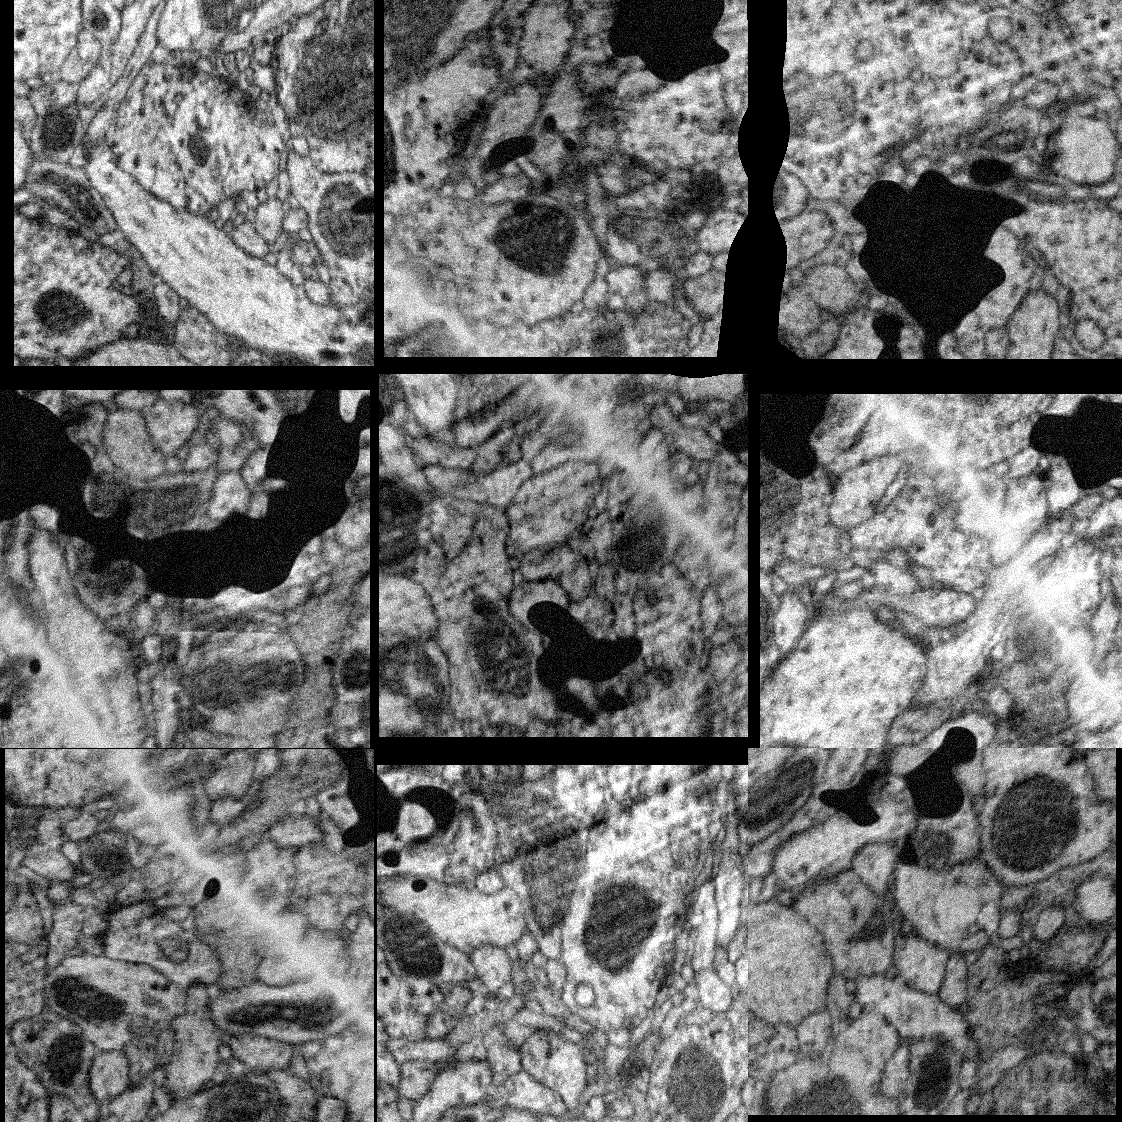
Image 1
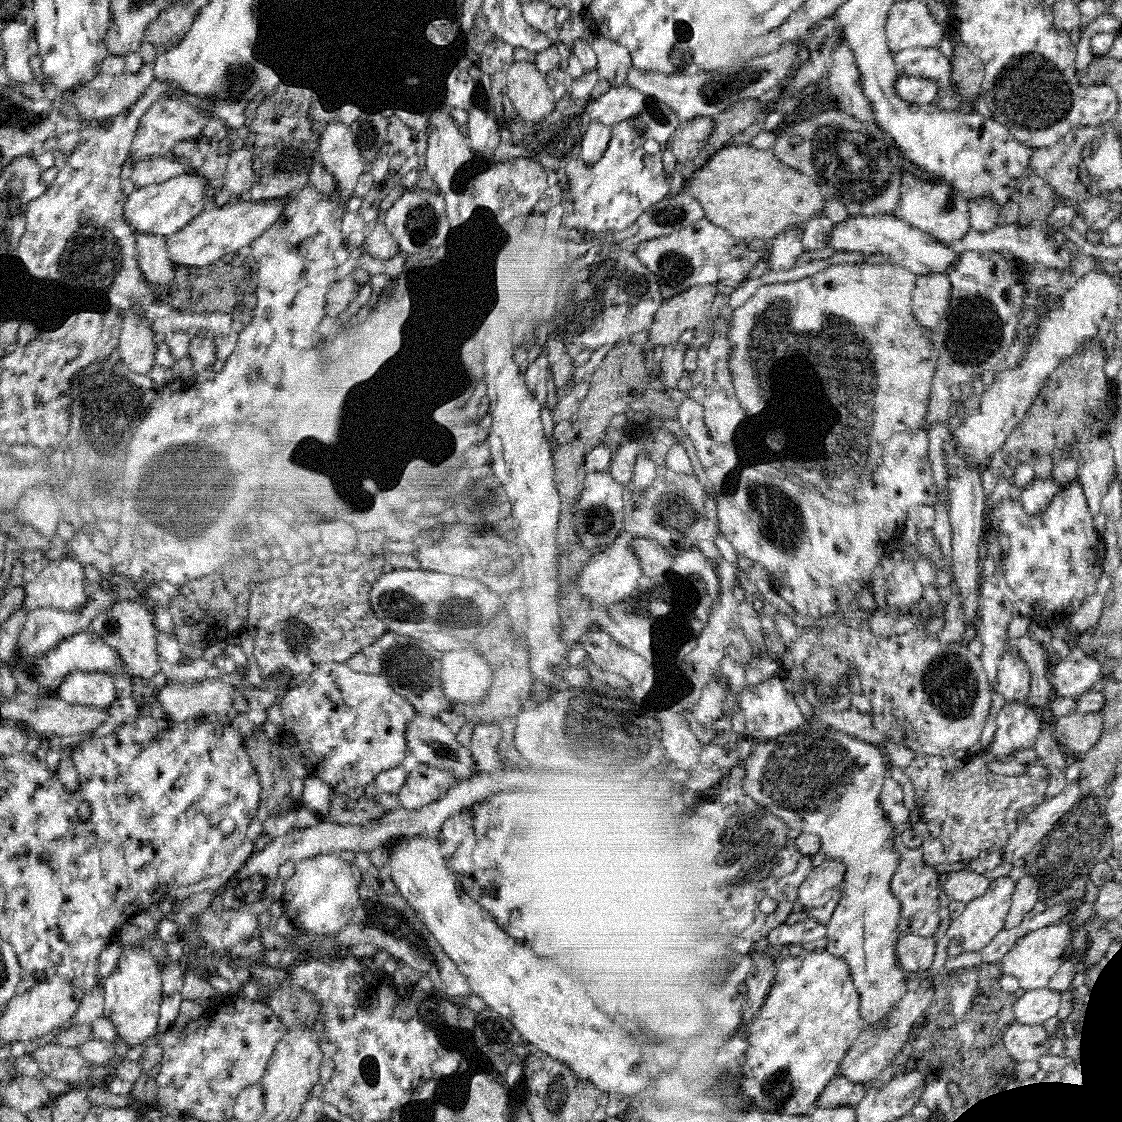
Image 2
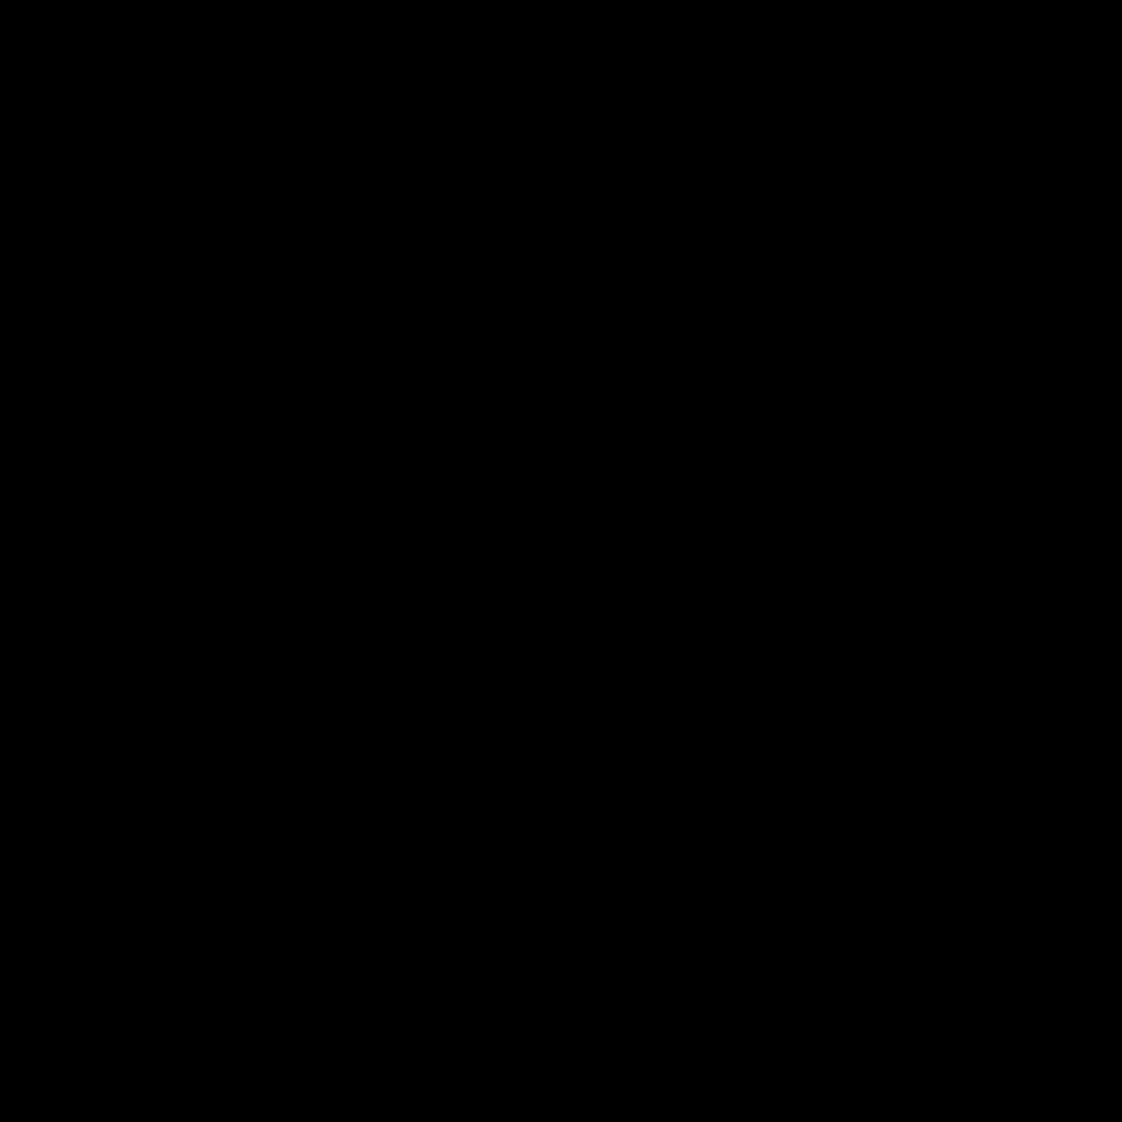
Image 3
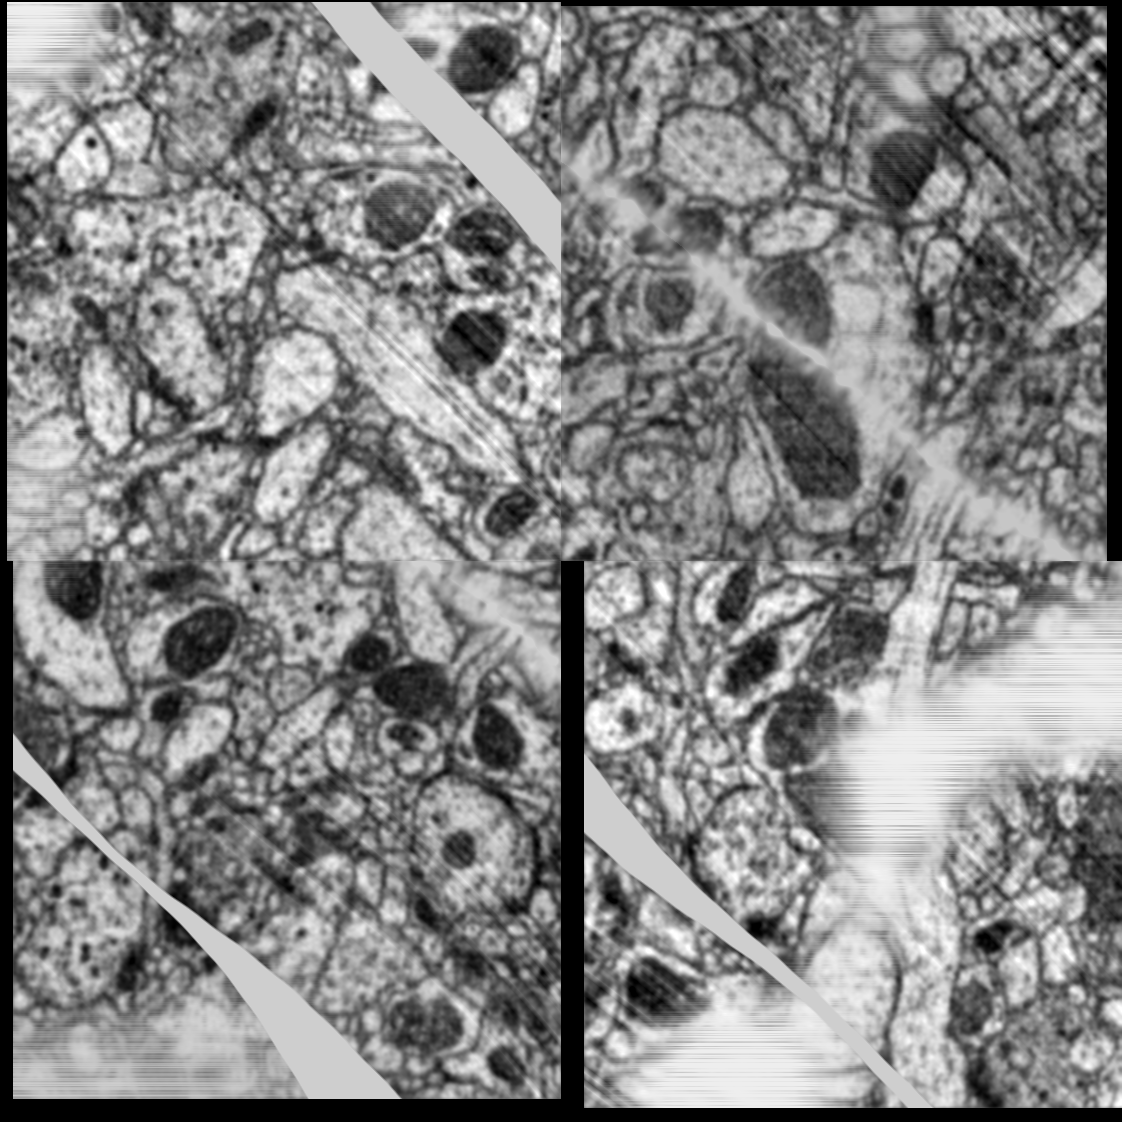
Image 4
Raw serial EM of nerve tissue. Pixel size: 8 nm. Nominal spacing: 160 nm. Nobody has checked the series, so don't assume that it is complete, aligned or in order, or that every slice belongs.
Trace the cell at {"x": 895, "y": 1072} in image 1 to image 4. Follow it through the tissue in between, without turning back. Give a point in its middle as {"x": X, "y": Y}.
{"x": 943, "y": 258}

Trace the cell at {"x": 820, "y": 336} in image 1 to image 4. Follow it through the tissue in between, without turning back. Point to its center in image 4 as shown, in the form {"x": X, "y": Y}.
{"x": 65, "y": 542}

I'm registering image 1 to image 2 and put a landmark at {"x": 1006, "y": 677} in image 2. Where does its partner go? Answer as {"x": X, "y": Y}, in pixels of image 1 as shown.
{"x": 612, "y": 235}

